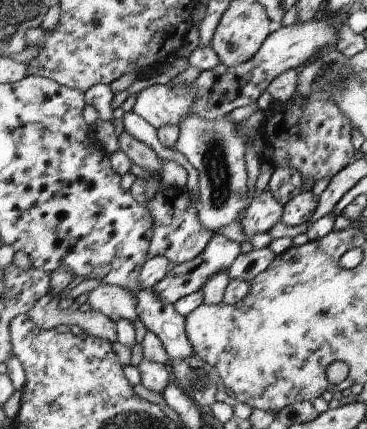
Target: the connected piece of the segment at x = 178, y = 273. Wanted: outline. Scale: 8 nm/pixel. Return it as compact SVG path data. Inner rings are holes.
M213 233L201 254L195 256L193 260L173 265L163 278L155 286L152 286L152 289L164 301L175 304L180 298L189 296L201 289L206 282L213 278L213 275L227 271L241 252L240 242L231 241L221 233Z

